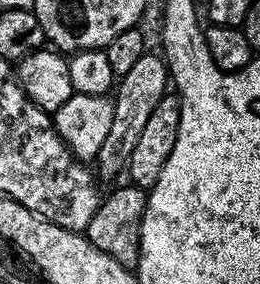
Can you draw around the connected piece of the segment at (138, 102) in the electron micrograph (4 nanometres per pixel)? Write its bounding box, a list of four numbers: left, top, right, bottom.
[94,52,170,179]

